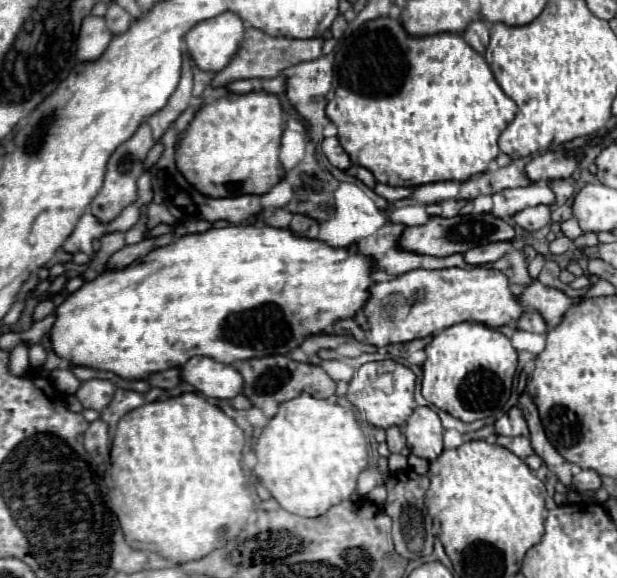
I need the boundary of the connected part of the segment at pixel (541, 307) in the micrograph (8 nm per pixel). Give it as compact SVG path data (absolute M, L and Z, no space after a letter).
M537 279L531 281L529 285L525 285L523 291L517 295L517 299L525 309L535 309L545 319L549 329L561 321L567 307L571 307L573 303L579 301L579 299L569 299L565 293L561 293L553 287L547 287L543 283L539 283Z

